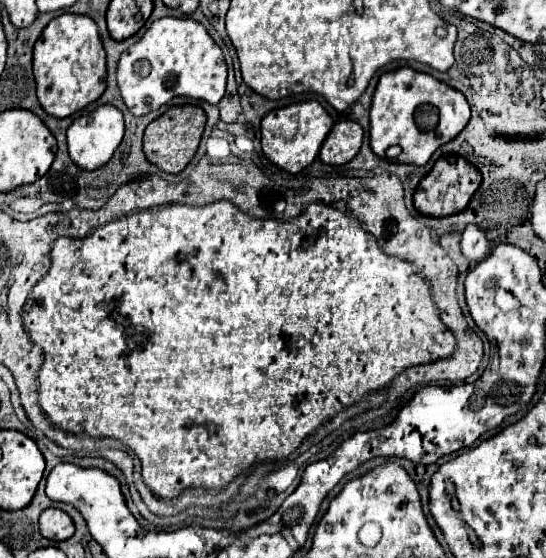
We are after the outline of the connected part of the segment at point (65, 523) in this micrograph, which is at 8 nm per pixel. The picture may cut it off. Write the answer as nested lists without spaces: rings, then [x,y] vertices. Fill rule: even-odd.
[[[43,510],[41,518],[39,518],[39,532],[43,538],[47,540],[67,540],[73,536],[75,526],[73,520],[63,512],[63,510]]]

